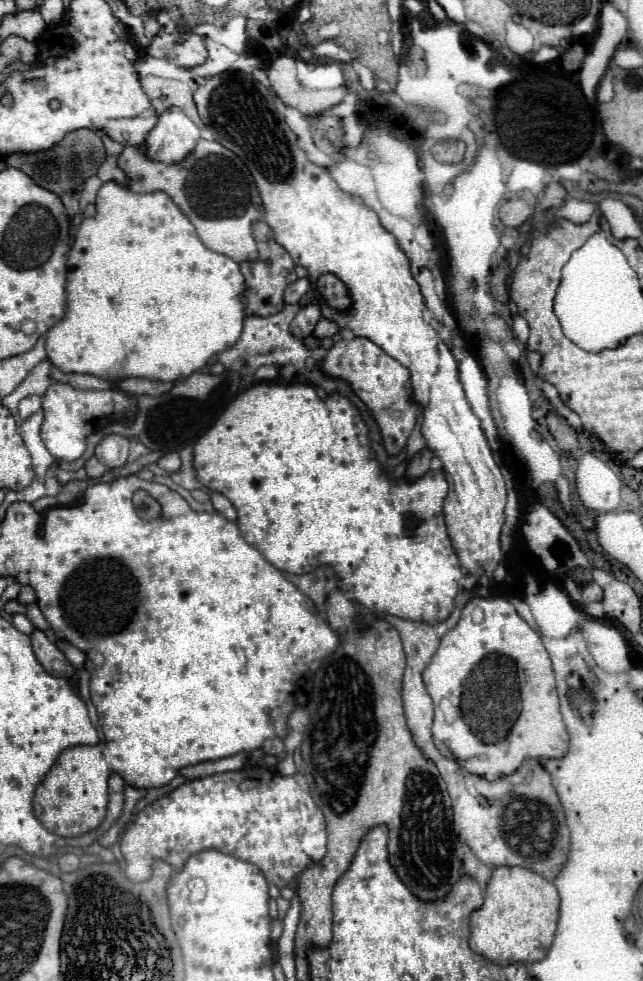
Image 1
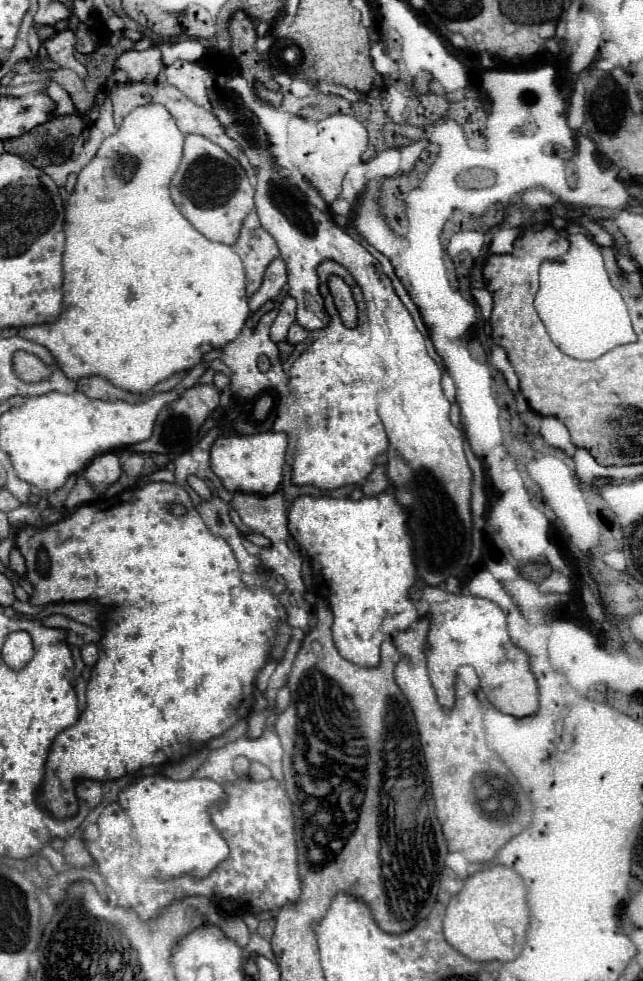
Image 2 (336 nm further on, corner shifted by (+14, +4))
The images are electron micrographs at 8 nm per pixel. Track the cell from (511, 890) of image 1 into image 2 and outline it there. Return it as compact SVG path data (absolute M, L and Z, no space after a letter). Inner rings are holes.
M492 866L468 876L464 888L450 898L444 914L444 938L474 962L510 962L522 950L526 924L528 904L524 880L508 866Z

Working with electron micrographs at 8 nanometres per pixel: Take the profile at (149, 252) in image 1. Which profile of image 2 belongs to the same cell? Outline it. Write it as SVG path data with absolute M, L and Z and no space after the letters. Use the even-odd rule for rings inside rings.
M162 104L138 106L124 118L118 132L108 136L102 142L96 156L78 174L76 188L70 194L68 206L64 212L64 260L62 260L62 264L64 264L64 288L62 288L64 290L64 312L52 324L24 326L18 330L18 334L22 338L26 336L28 340L46 346L52 352L56 364L64 370L64 374L70 380L80 380L84 376L102 376L108 382L112 382L116 388L122 388L126 392L148 394L158 382L166 380L172 374L190 370L192 366L202 362L204 354L232 342L240 334L240 330L242 330L242 326L250 314L248 296L246 296L246 288L244 288L244 266L242 266L240 256L236 256L232 246L212 242L206 236L202 236L182 216L182 212L176 208L176 204L170 198L170 180L172 180L172 176L180 164L180 158L182 158L182 144L184 144L184 134L178 130L170 112Z

